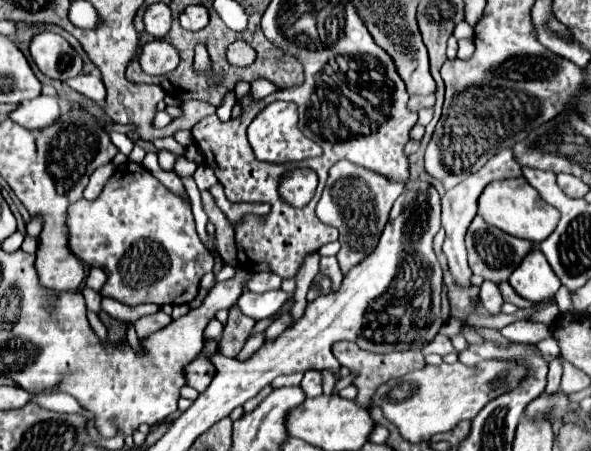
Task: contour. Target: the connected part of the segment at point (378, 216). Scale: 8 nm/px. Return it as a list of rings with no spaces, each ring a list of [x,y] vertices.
[[[339,160],[329,170],[323,196],[317,204],[317,218],[339,230],[341,250],[337,252],[337,260],[343,274],[375,250],[387,224],[389,210],[397,196],[403,192],[403,186],[405,182],[391,182],[389,178],[383,178],[381,174],[375,174],[363,166],[355,166],[347,160]]]

